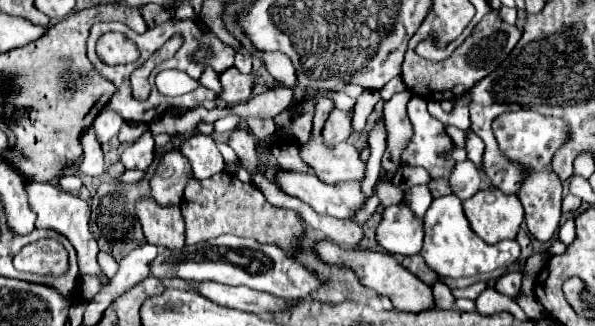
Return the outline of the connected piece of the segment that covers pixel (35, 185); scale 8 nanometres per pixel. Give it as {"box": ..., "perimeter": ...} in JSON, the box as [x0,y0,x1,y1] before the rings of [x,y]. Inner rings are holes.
{"box":[25,182,103,276],"perimeter":[[[25,182],[25,192],[27,192],[27,200],[29,200],[29,208],[37,214],[37,222],[35,228],[45,228],[45,230],[55,230],[59,234],[63,234],[73,248],[77,250],[77,258],[79,258],[79,268],[81,274],[99,274],[103,276],[99,264],[97,264],[97,242],[89,230],[89,202],[73,196],[65,190],[59,190],[57,186],[49,184],[49,182]]]}

